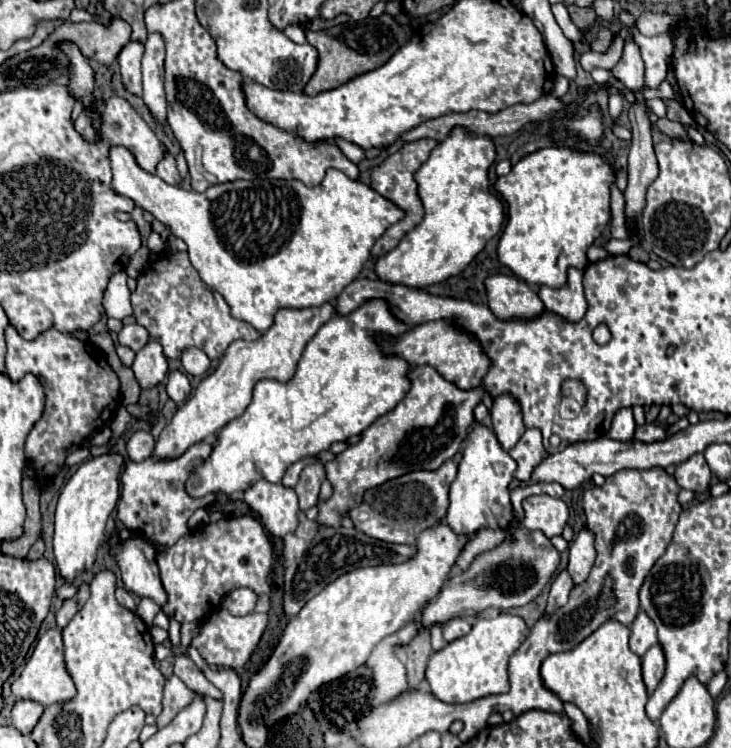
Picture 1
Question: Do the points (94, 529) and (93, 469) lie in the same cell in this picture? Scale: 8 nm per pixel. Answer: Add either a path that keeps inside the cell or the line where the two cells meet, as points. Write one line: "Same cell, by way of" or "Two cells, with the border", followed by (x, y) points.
Same cell, by way of (84, 521)

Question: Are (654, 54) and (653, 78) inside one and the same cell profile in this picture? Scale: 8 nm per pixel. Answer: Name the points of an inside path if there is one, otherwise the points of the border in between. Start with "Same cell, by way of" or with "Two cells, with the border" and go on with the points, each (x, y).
Same cell, by way of (662, 69)

